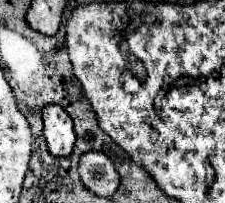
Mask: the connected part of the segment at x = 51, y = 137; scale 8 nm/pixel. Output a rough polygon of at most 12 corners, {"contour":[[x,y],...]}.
{"contour":[[56,103],[42,109],[44,137],[54,157],[74,149],[70,115]]}

